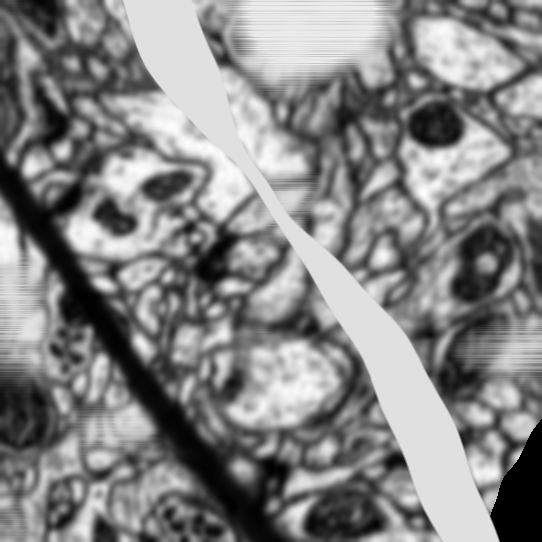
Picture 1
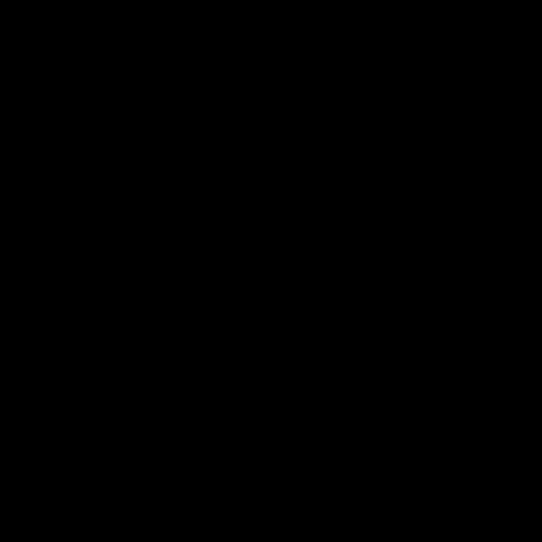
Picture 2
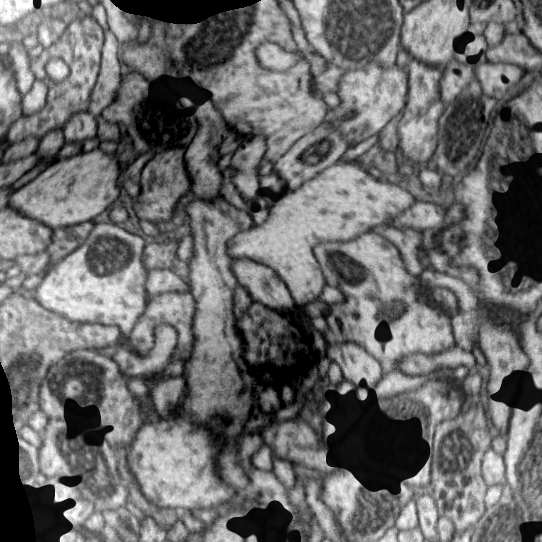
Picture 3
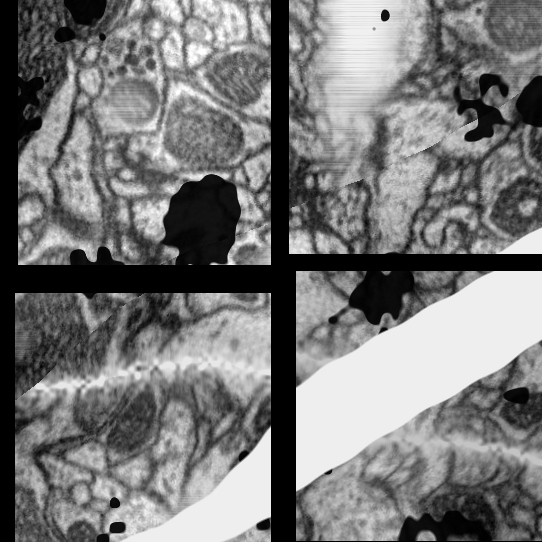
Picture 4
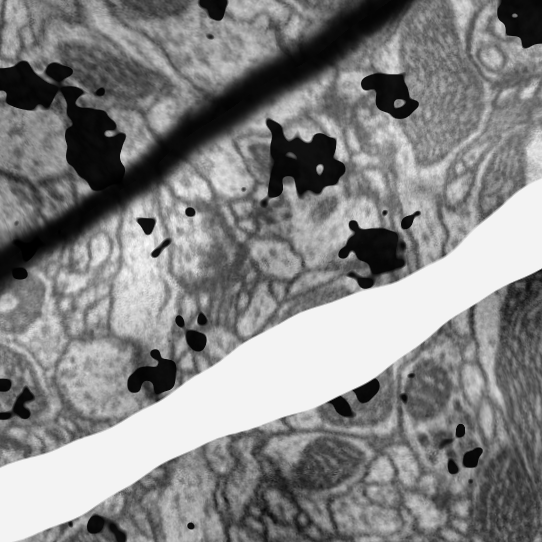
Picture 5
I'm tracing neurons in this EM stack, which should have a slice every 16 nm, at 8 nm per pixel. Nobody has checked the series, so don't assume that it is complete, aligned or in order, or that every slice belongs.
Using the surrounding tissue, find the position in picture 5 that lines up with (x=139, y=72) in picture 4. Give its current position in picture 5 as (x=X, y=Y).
(x=431, y=425)

